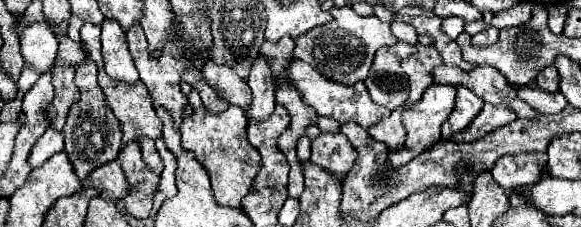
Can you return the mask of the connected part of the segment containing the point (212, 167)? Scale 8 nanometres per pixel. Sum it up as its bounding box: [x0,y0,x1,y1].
[181,89,261,207]

